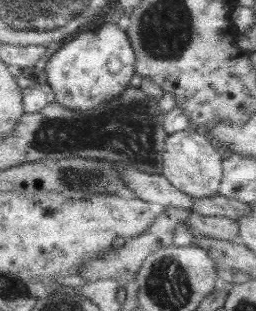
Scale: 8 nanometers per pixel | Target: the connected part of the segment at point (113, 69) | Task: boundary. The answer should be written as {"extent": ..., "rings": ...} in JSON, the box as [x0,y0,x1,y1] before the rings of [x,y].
{"extent":[46,24,136,113],"rings":[[[117,24],[97,27],[93,32],[81,31],[77,38],[57,49],[59,52],[46,63],[47,84],[55,100],[81,113],[100,108],[104,102],[121,96],[136,73],[136,50],[128,32],[123,32]]]}

